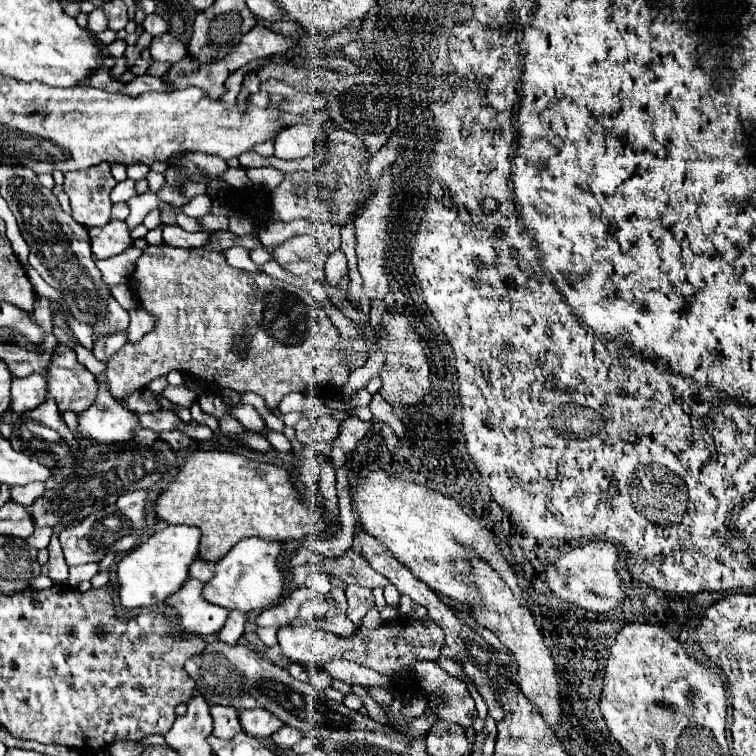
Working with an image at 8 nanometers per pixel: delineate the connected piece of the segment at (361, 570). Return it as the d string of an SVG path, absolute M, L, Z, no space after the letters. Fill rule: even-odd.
M348 550L342 558L320 562L320 568L346 584L358 584L364 588L384 588L388 584L388 578L372 570L366 558L362 558L356 550Z

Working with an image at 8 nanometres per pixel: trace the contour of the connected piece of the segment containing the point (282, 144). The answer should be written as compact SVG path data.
M296 124L280 130L276 136L276 156L284 160L300 160L313 157L316 139L312 138L310 124Z

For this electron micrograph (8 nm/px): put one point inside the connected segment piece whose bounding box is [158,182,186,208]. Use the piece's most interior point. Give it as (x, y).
(171, 194)

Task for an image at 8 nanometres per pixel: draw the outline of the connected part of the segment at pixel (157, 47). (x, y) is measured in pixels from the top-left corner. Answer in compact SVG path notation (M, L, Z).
M166 32L166 34L160 34L158 38L152 38L150 54L152 54L152 60L174 64L174 62L180 62L188 54L188 50L174 34Z

